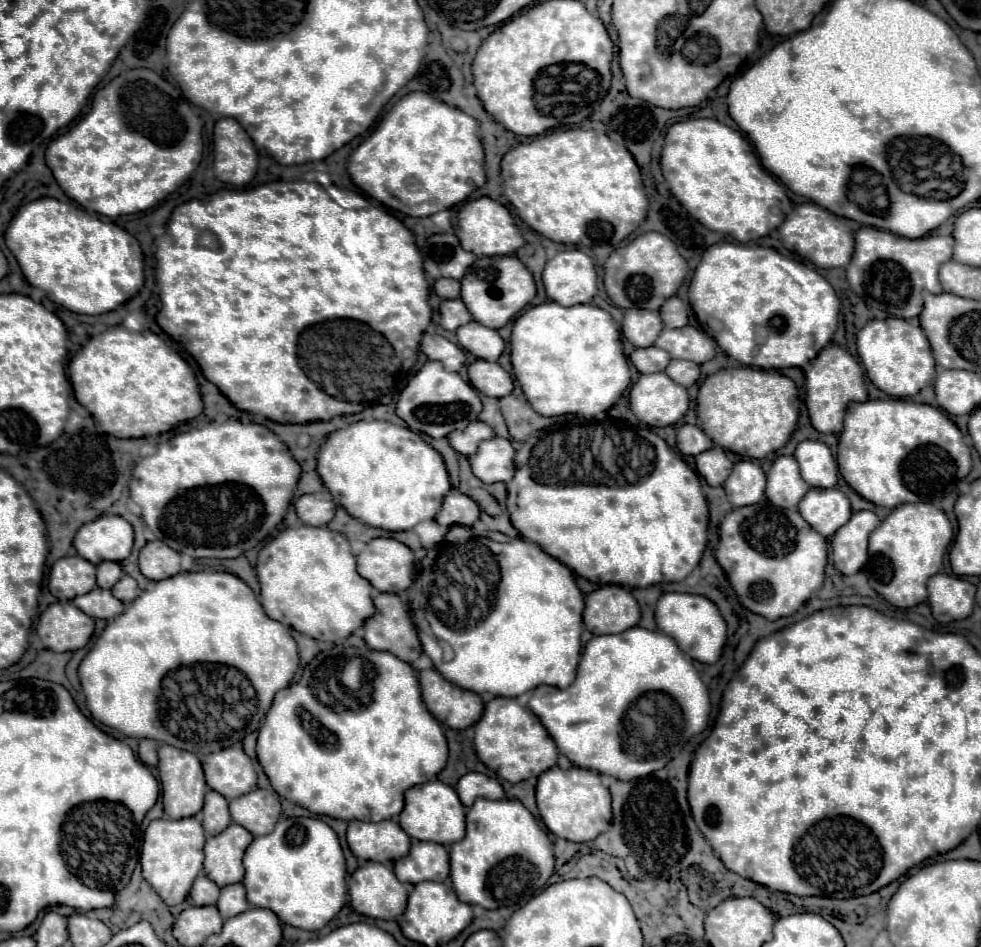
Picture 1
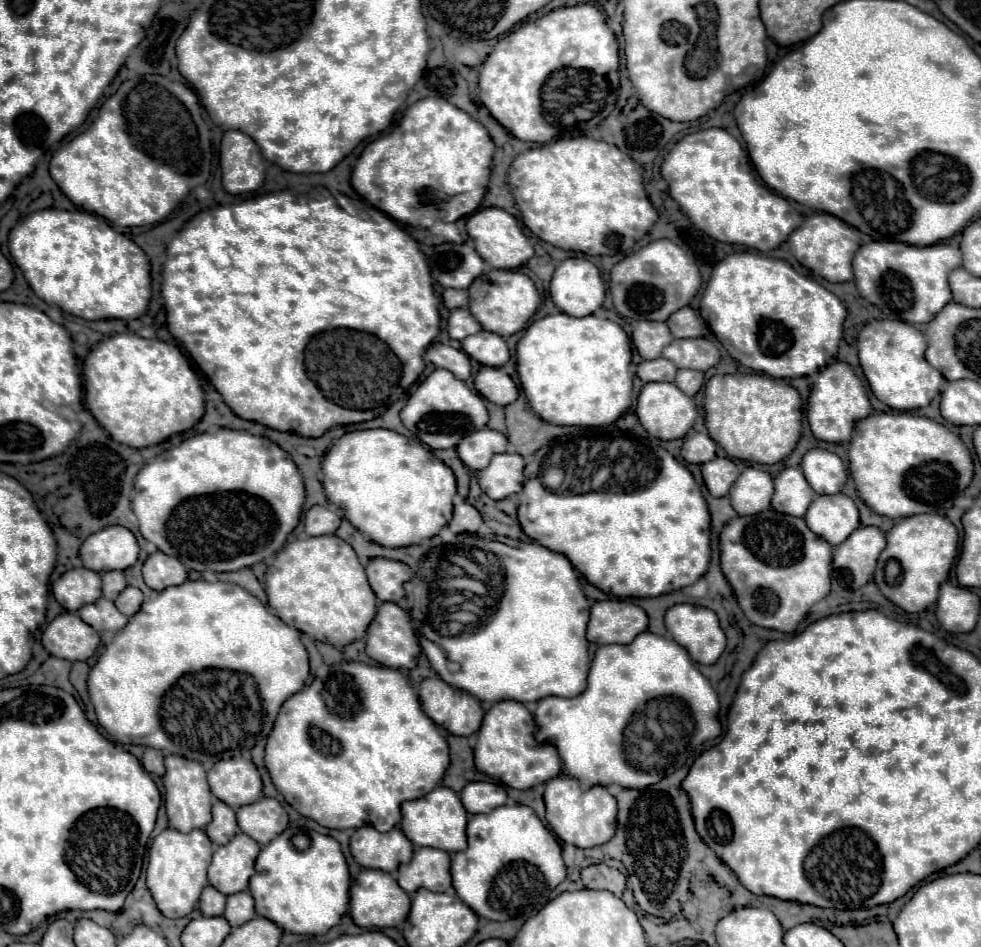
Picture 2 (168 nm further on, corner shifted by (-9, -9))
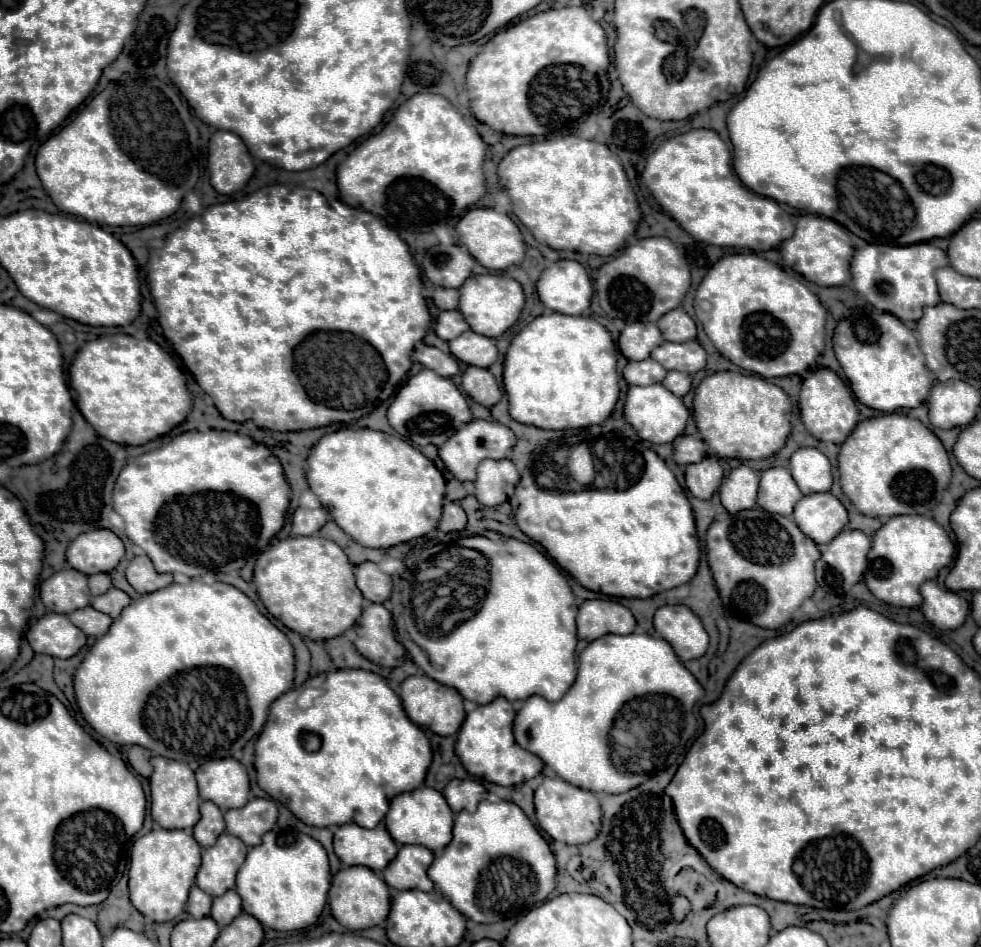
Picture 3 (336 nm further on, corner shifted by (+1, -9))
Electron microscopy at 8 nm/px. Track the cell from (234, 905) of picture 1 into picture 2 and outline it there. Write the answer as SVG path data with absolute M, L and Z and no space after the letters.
M245 890L245 892L237 892L237 894L227 896L227 906L225 906L223 918L231 924L231 928L237 928L239 924L245 924L247 920L255 918L251 894Z

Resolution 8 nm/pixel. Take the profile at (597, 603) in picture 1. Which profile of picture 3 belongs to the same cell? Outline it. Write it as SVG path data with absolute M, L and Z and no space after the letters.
M597 598L585 600L579 606L577 636L587 642L607 634L631 634L633 630L635 630L633 614L619 602Z

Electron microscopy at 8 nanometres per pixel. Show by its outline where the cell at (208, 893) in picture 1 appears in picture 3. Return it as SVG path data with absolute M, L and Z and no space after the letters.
M193 886L189 892L189 900L187 900L187 912L193 918L205 918L211 912L211 902L213 902L213 898L207 892Z

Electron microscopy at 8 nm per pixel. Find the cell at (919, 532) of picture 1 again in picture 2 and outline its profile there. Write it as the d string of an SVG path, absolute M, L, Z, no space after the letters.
M931 514L931 516L903 518L887 532L887 546L885 546L885 550L881 552L881 556L877 560L875 584L879 586L881 594L887 600L891 600L893 604L897 604L899 608L903 608L907 612L923 612L929 604L935 604L939 584L947 580L949 570L951 570L951 566L957 558L957 546L959 546L959 534L957 534L955 526L945 516Z

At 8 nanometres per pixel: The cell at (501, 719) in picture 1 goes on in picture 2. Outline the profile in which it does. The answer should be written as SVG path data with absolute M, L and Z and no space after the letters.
M501 700L493 704L493 708L485 712L483 724L477 732L477 744L473 750L477 770L517 790L531 788L557 776L561 772L561 762L555 748L549 744L539 744L533 738L533 732L535 732L535 720L523 704L515 700Z

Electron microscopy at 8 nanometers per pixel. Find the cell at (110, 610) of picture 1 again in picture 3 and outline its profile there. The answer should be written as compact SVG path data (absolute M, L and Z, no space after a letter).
M85 606L67 616L73 624L77 624L77 628L81 628L89 636L103 636L113 622L109 616L105 616L103 612L97 612L93 606Z

